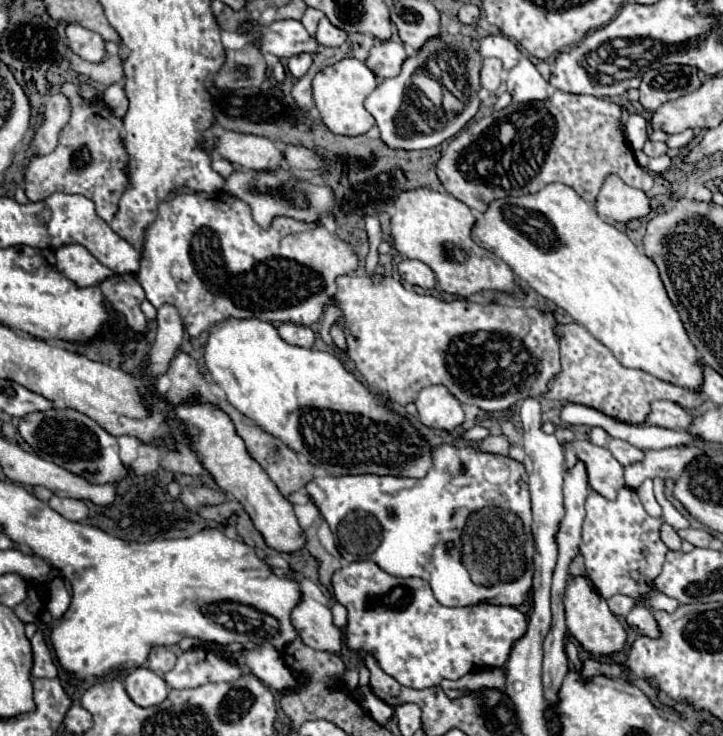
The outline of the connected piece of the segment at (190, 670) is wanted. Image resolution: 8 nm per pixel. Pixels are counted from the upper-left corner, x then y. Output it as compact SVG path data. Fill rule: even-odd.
M191 648L177 658L171 672L163 674L171 688L199 688L209 682L235 682L241 676L241 668L223 660L219 652L211 648Z

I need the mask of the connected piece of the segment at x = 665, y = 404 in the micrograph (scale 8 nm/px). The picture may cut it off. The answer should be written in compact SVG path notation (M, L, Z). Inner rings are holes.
M657 400L651 404L651 414L647 418L647 426L663 426L671 430L685 430L693 422L693 414L669 400Z

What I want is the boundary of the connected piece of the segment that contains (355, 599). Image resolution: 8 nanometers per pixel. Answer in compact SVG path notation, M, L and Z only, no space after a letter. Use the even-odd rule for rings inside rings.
M373 560L351 562L349 566L337 570L337 572L333 574L331 586L333 586L335 600L341 602L341 604L349 610L347 646L349 646L351 650L371 652L371 654L379 660L379 666L381 666L389 676L393 676L399 684L409 686L409 688L429 688L429 686L439 686L439 682L441 682L443 678L447 678L447 680L459 680L459 678L465 676L467 672L475 672L475 670L483 670L483 668L501 668L501 666L507 662L513 644L515 644L515 642L527 632L527 618L525 618L525 614L521 614L521 612L519 612L517 608L513 608L513 606L495 606L495 604L475 604L475 606L465 606L465 608L443 606L443 604L439 604L437 598L433 596L433 590L431 590L431 586L427 584L427 580L423 580L423 578L397 578L397 576L391 576L391 574L383 572Z

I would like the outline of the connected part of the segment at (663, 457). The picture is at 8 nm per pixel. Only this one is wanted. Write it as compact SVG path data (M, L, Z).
M665 448L643 450L643 460L625 466L625 486L639 488L645 478L671 478L677 480L683 468L703 454L701 448Z

